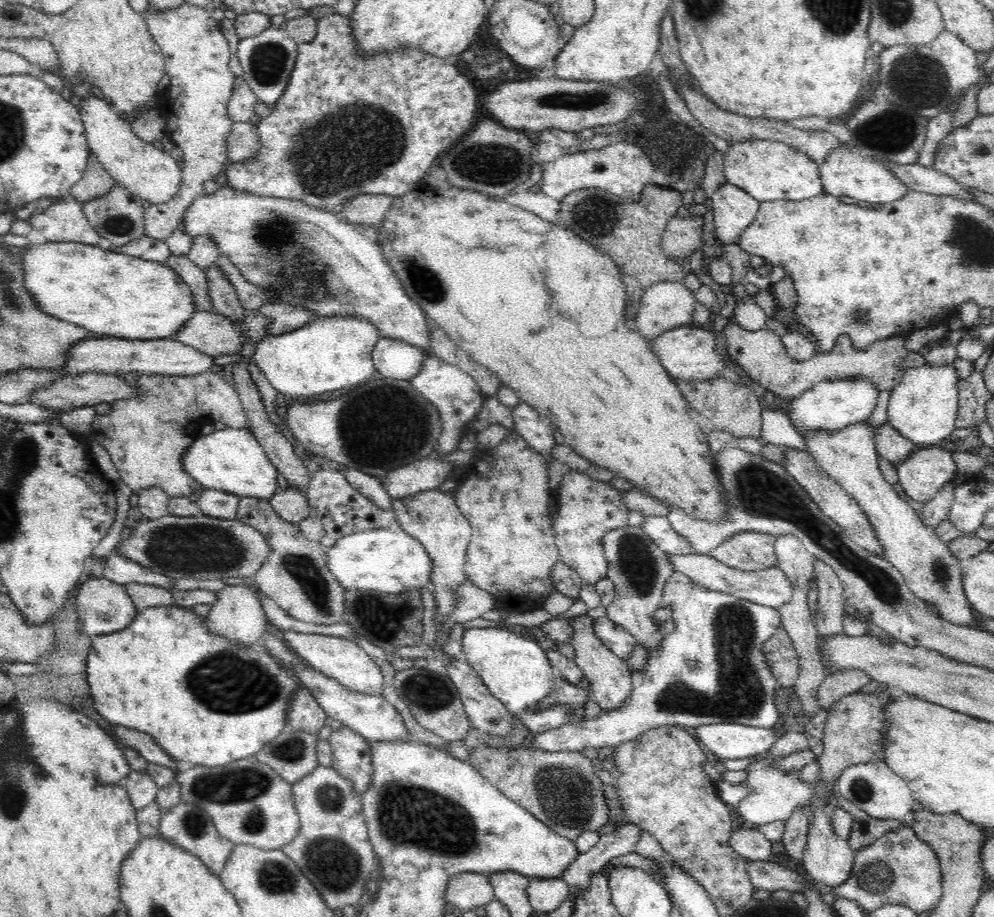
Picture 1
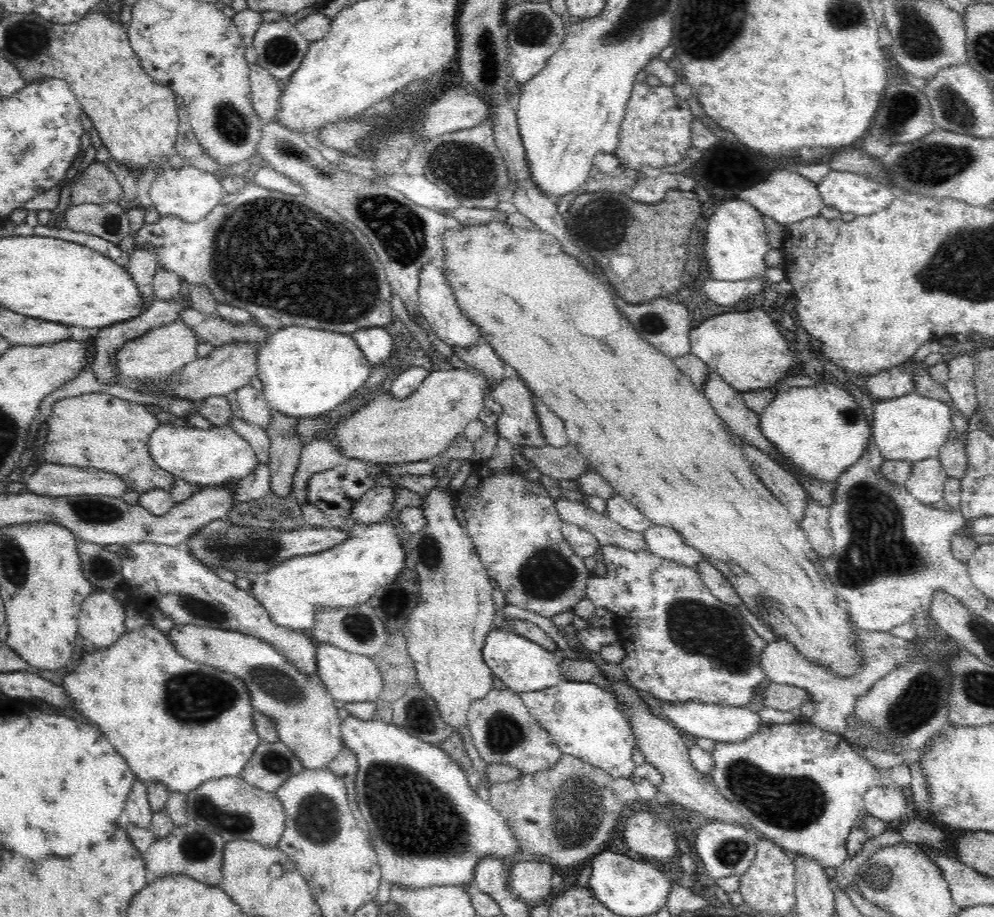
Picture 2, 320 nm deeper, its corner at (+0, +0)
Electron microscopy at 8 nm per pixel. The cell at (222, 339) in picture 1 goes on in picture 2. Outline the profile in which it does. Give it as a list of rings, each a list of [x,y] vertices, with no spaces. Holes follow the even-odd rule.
[[[179,319],[161,327],[153,328],[139,336],[133,338],[121,346],[115,352],[115,363],[117,368],[117,384],[123,385],[124,382],[133,382],[134,380],[166,380],[184,368],[189,362],[196,360],[197,341],[194,331],[186,326]]]

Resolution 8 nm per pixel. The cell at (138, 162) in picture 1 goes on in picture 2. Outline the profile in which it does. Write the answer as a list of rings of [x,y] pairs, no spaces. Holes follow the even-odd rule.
[[[165,165],[160,172],[156,172],[150,184],[149,195],[153,201],[152,207],[159,212],[160,216],[175,216],[184,222],[200,222],[220,205],[225,192],[220,179],[216,178],[214,173],[190,165],[183,165],[179,169],[172,169]]]

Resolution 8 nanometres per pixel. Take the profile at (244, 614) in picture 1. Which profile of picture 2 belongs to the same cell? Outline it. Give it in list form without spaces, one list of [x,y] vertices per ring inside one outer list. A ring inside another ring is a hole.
[[[175,624],[167,635],[184,658],[239,678],[248,688],[252,708],[271,718],[279,741],[297,755],[305,769],[326,769],[342,750],[342,720],[334,704],[335,698],[318,675],[302,673],[284,653],[275,652],[270,644],[233,630]]]

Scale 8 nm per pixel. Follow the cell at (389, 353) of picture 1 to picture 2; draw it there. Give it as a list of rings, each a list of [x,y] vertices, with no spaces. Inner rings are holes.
[[[362,327],[355,330],[351,337],[358,343],[372,366],[391,359],[392,354],[396,353],[392,336],[384,327]]]

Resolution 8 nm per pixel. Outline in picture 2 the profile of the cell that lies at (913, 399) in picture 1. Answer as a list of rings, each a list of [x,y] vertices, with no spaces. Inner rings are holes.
[[[917,392],[898,398],[873,400],[872,408],[874,421],[871,431],[874,443],[885,460],[907,461],[914,464],[927,458],[939,458],[939,452],[954,428],[953,409],[948,407],[948,404],[922,397]]]

